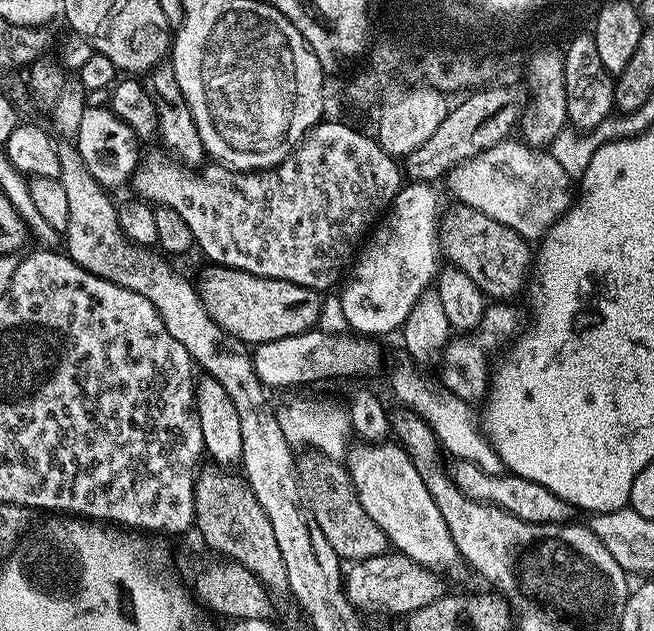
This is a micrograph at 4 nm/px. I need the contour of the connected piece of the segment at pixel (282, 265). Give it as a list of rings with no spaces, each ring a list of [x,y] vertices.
[[[327,122],[316,124],[305,134],[303,140],[296,145],[296,149],[281,164],[276,165],[275,168],[258,172],[233,172],[232,169],[225,168],[223,164],[212,162],[203,169],[203,171],[205,170],[204,176],[191,176],[188,173],[191,171],[185,170],[179,163],[173,162],[163,151],[160,152],[152,152],[149,156],[147,153],[141,159],[136,166],[136,172],[132,175],[130,188],[136,191],[133,193],[141,200],[147,200],[162,208],[178,210],[178,214],[182,214],[182,218],[186,218],[186,222],[190,222],[190,230],[196,239],[195,247],[204,251],[204,256],[208,259],[208,262],[223,264],[225,268],[246,270],[250,274],[258,274],[271,280],[294,282],[298,286],[306,286],[317,290],[331,289],[331,284],[336,279],[339,281],[345,275],[346,269],[353,257],[357,255],[362,241],[369,235],[370,229],[380,220],[382,213],[389,207],[402,187],[402,168],[397,157],[385,152],[376,138],[371,135],[368,137],[366,133],[359,132],[358,129],[351,128],[348,124],[327,124]]]

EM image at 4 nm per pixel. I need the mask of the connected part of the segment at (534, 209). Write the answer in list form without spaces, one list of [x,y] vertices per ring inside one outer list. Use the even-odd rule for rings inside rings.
[[[516,138],[498,142],[490,146],[490,150],[482,150],[482,154],[462,162],[448,173],[446,183],[463,207],[478,210],[494,218],[494,222],[502,222],[502,226],[510,226],[510,230],[529,242],[536,242],[544,237],[552,229],[554,222],[563,218],[574,203],[573,177],[568,176],[566,170],[562,170],[562,166],[558,166],[558,162],[554,162],[547,151],[530,148]]]

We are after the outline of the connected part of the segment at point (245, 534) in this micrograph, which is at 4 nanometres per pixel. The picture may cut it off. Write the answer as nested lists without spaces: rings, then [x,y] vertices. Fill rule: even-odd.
[[[224,466],[201,467],[196,474],[196,485],[194,486],[194,521],[195,531],[200,531],[200,536],[213,548],[213,553],[230,559],[235,564],[246,566],[256,577],[264,583],[268,590],[269,597],[289,595],[288,579],[286,578],[286,562],[282,562],[282,550],[278,550],[278,542],[274,538],[274,530],[270,527],[270,518],[266,518],[266,510],[258,506],[258,498],[248,488],[247,480],[236,476],[235,471]]]

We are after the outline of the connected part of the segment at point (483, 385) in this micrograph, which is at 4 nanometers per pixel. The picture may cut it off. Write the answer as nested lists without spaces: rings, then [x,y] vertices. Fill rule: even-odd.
[[[512,302],[489,303],[484,309],[484,317],[479,329],[471,334],[460,334],[449,339],[448,345],[444,347],[438,361],[439,383],[471,406],[476,404],[475,400],[477,402],[483,401],[488,395],[490,383],[488,359],[496,351],[499,353],[501,350],[507,349],[516,337],[521,335],[522,329],[525,327],[524,312],[520,308],[515,308],[514,305],[515,303]]]

